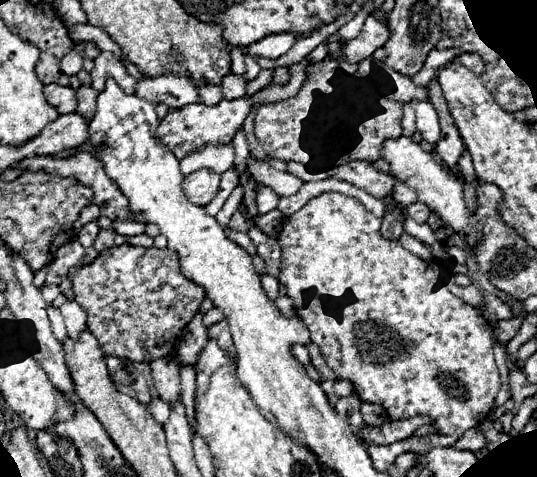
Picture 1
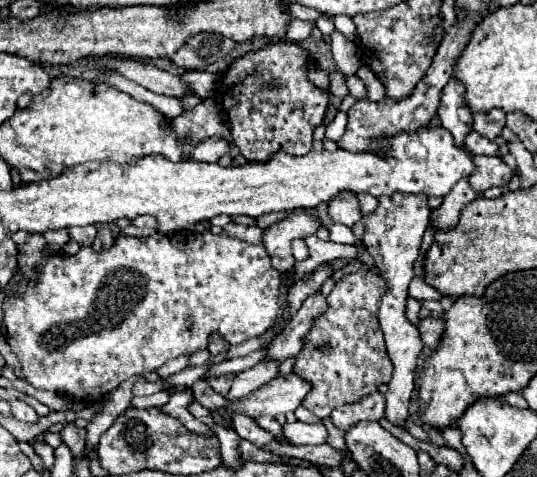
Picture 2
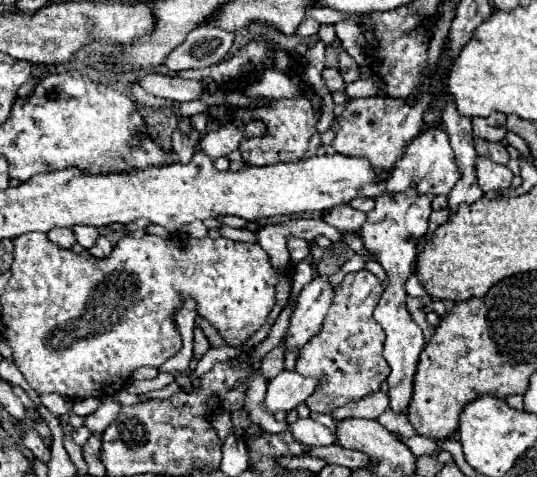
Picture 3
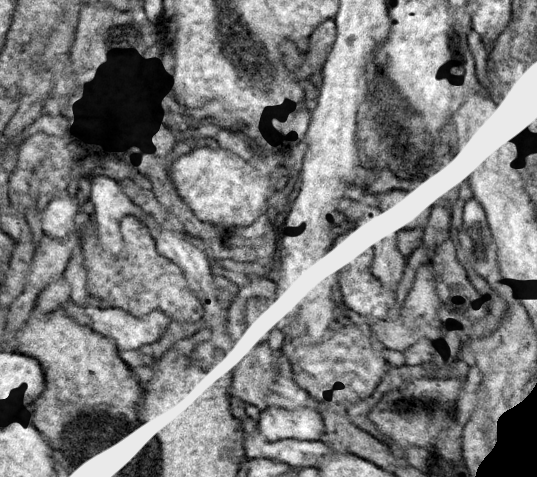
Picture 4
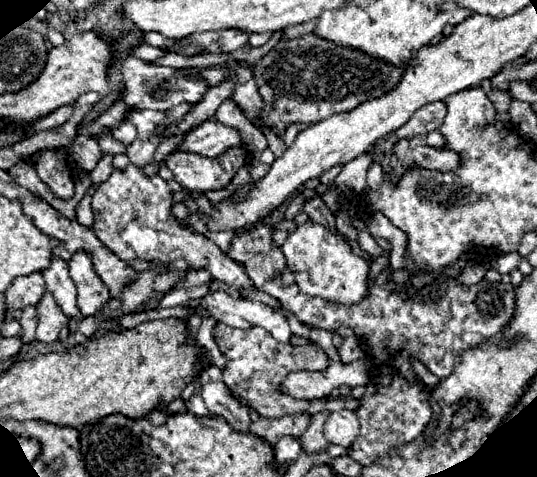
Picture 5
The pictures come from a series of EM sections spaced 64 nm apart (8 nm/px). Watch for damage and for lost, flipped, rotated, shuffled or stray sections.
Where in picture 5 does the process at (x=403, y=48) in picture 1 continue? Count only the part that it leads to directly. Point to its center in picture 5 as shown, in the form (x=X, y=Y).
(x=313, y=441)

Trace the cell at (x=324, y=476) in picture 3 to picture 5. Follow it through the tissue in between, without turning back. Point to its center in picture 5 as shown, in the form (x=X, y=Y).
(x=343, y=466)

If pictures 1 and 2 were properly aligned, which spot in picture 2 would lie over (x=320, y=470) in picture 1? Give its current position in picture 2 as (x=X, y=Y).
(x=39, y=178)

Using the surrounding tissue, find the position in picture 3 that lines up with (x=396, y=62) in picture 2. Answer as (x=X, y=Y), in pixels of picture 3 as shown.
(x=396, y=62)

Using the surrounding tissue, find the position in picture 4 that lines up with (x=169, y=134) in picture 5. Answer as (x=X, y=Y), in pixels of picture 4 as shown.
(x=407, y=306)

